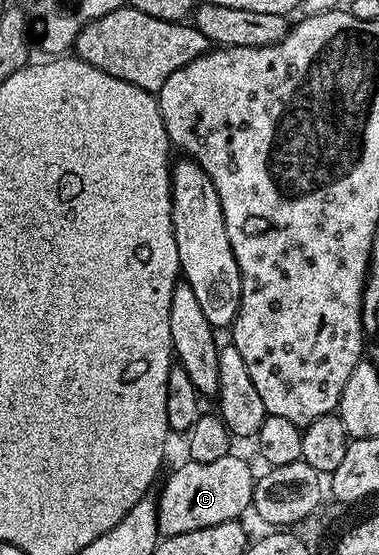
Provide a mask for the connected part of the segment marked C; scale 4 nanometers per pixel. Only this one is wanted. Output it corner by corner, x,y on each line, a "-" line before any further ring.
231,454
219,458
217,462
196,462
187,459
166,480
166,486
162,494
157,495
159,533
163,537
175,536
176,534
188,534
188,530
204,530
204,526
216,526
220,522
238,520
241,512
251,507
254,502
254,481
256,472
250,469
246,460
241,460
237,454

